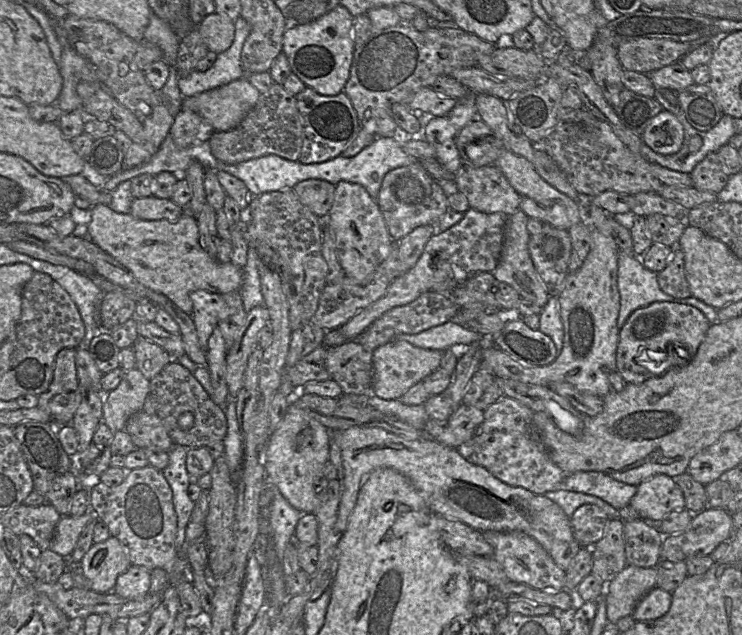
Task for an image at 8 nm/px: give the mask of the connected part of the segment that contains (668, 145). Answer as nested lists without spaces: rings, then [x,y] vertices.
[[[664,109],[648,124],[642,139],[658,154],[675,154],[683,145],[684,127],[673,113]]]

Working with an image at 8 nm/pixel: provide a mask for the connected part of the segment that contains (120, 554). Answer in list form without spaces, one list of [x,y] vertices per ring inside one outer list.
[[[115,537],[93,544],[81,561],[81,568],[90,582],[90,590],[113,592],[117,578],[132,566],[125,546]]]

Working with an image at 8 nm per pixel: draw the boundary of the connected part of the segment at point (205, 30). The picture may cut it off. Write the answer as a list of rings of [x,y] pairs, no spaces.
[[[207,15],[197,28],[210,52],[220,54],[228,50],[233,43],[234,21],[224,15]]]

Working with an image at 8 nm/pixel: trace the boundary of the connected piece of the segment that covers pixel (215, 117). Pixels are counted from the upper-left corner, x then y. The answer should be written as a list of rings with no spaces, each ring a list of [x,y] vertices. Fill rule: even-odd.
[[[244,77],[192,97],[184,97],[182,108],[197,113],[215,132],[226,132],[240,124],[256,105],[259,96],[259,91]]]

